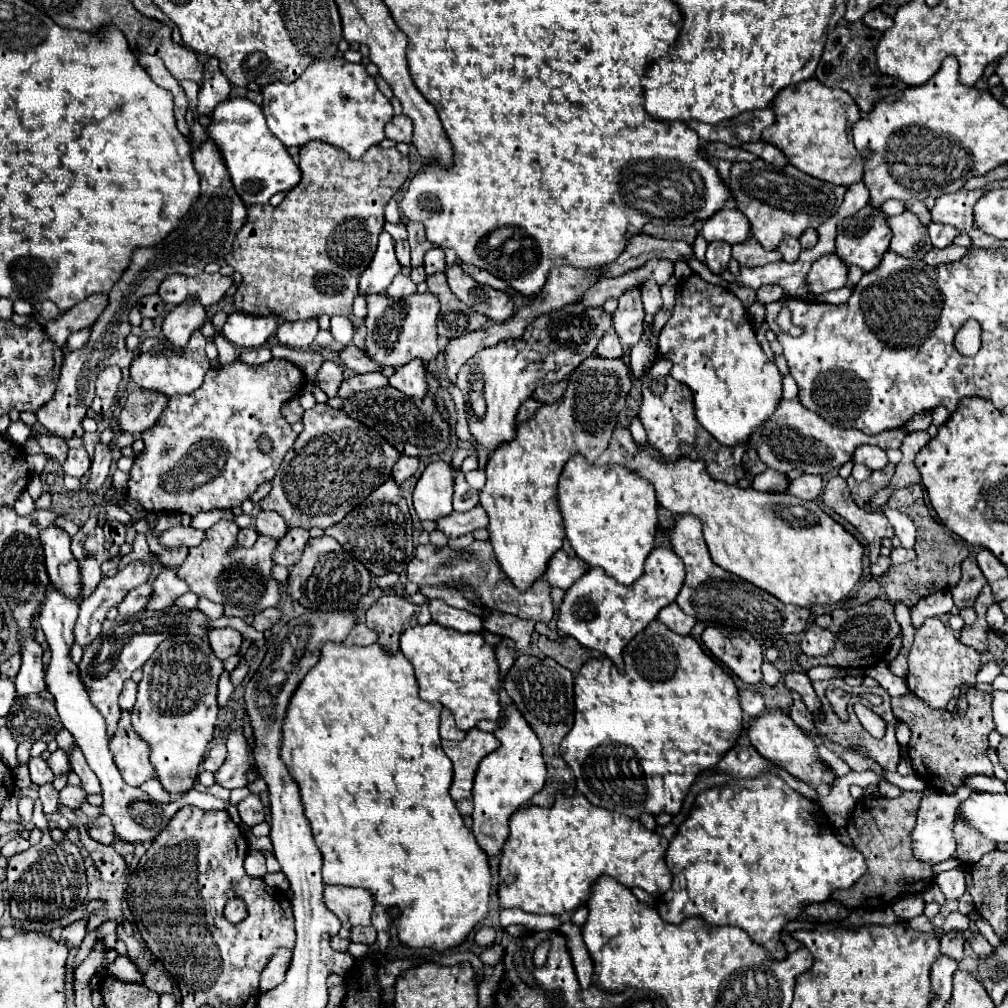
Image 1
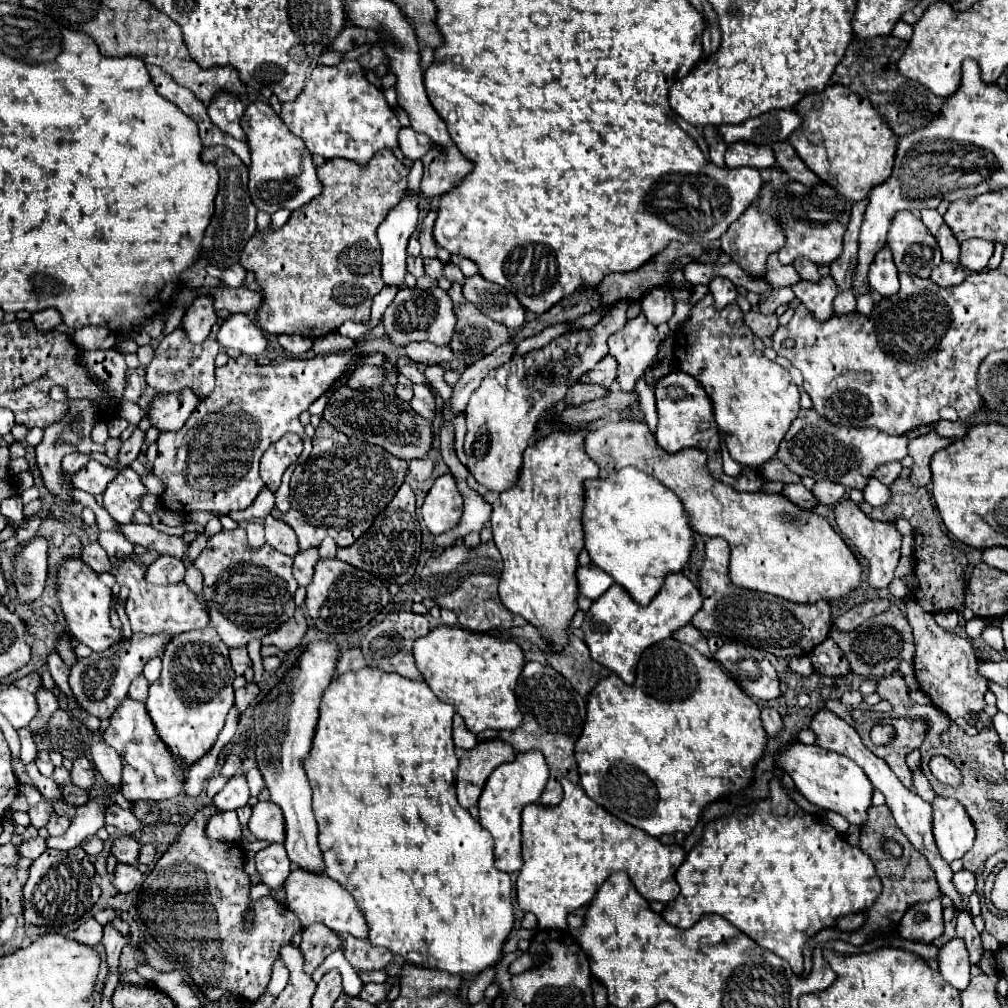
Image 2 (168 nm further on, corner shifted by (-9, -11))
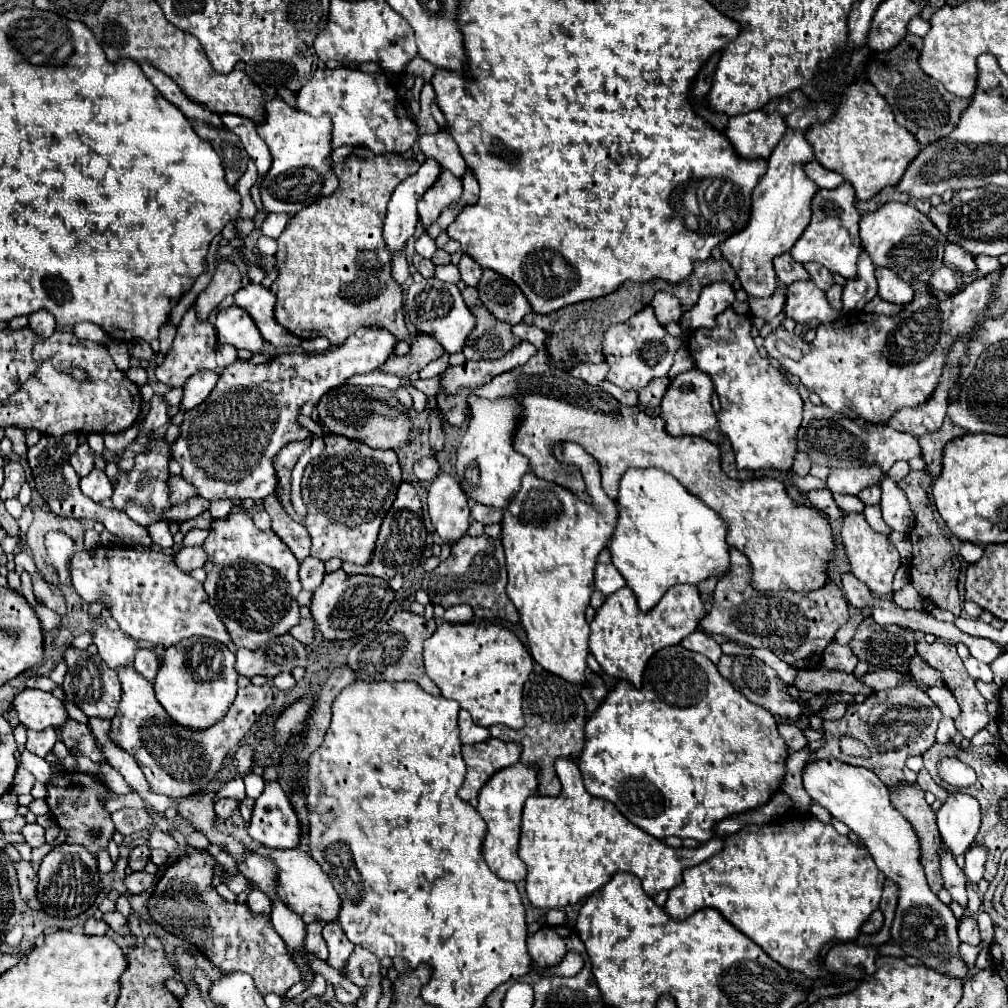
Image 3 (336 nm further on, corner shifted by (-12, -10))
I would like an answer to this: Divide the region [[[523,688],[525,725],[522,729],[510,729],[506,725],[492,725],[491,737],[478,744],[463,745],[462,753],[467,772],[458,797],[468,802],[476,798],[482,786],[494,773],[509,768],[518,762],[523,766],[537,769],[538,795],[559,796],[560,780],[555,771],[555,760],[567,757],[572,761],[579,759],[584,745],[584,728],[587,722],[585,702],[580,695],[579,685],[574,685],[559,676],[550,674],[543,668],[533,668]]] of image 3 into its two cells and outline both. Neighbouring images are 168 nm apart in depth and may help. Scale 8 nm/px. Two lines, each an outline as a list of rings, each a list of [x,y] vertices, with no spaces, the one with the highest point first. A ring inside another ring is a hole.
[[[533,668],[523,688],[525,725],[522,729],[510,729],[506,725],[492,725],[491,737],[521,744],[520,763],[537,769],[538,795],[559,796],[560,780],[555,771],[555,760],[567,757],[579,759],[584,745],[584,728],[587,722],[585,702],[580,695],[579,685],[574,685],[559,676],[550,674],[543,668]]]
[[[488,737],[478,744],[463,745],[462,753],[467,772],[457,793],[459,798],[468,802],[478,796],[494,773],[520,762],[521,744]]]

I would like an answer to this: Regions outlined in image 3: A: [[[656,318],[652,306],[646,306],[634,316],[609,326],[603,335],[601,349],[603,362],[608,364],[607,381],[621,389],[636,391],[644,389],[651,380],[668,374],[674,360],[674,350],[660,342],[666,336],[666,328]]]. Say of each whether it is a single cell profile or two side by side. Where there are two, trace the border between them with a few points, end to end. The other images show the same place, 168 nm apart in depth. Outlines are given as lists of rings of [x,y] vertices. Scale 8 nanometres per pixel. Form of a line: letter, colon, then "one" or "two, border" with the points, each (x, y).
A: one

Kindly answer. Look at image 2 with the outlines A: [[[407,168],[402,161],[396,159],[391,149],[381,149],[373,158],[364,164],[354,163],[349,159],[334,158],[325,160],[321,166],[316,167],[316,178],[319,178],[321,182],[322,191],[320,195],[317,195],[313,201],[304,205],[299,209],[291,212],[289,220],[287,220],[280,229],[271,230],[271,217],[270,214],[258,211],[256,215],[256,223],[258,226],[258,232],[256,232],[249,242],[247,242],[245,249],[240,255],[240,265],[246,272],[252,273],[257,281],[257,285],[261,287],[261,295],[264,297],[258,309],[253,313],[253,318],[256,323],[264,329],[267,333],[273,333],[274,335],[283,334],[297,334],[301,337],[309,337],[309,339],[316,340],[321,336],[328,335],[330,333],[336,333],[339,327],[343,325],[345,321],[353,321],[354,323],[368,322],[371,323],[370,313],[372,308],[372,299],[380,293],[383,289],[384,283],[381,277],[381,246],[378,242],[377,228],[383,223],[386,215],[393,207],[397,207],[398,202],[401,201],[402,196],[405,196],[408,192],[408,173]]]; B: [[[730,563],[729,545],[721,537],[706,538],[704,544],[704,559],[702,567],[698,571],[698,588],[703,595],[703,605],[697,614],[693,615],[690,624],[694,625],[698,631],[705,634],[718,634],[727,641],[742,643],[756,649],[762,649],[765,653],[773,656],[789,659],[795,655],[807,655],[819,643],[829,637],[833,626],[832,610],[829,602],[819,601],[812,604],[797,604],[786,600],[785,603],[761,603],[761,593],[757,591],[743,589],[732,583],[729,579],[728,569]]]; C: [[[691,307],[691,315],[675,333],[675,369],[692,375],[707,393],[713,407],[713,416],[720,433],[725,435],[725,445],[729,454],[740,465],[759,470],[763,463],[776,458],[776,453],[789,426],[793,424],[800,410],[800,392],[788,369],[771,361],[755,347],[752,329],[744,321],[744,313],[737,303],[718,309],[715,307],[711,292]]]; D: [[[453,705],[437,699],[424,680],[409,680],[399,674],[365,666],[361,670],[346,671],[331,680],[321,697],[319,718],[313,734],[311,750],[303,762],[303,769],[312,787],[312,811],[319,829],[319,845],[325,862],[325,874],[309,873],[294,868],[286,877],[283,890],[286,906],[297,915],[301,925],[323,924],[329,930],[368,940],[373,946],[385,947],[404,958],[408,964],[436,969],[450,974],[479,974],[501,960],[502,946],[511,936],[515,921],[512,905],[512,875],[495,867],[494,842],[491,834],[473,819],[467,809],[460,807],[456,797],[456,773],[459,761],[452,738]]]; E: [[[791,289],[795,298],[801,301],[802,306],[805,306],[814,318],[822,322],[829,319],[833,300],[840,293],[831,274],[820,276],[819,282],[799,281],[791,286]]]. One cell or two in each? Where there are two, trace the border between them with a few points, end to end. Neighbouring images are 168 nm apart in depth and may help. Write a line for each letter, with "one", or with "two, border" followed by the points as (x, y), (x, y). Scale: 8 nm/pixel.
A: one
B: one
C: one
D: two, border (323, 874), (336, 880), (352, 896), (368, 926), (368, 939)
E: one

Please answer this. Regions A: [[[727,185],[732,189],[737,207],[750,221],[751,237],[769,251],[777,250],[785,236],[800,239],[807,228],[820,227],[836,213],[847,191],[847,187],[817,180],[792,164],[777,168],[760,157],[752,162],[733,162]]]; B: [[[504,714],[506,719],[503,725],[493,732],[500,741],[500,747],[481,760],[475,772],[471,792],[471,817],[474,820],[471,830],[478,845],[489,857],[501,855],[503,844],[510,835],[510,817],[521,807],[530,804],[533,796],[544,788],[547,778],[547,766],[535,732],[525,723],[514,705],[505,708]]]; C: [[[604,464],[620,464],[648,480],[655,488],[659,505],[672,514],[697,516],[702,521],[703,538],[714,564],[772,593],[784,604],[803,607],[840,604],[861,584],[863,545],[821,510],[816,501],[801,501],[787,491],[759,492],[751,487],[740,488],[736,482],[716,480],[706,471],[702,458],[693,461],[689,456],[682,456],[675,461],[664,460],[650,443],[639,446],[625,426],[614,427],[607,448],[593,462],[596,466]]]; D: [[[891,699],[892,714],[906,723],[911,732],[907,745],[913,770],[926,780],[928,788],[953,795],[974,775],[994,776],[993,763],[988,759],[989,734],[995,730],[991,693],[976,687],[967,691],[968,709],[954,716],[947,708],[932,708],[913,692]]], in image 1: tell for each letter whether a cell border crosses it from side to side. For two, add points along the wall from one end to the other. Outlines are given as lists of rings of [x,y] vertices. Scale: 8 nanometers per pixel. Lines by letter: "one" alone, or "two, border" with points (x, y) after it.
A: one
B: one
C: one
D: one

